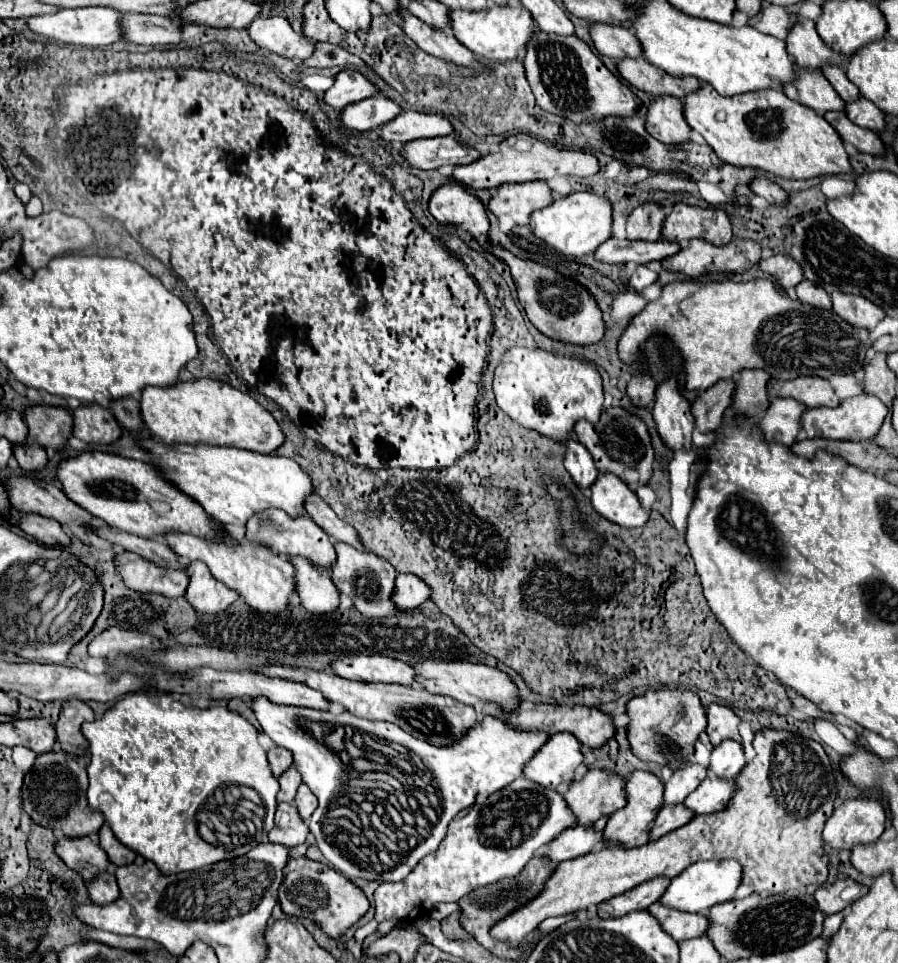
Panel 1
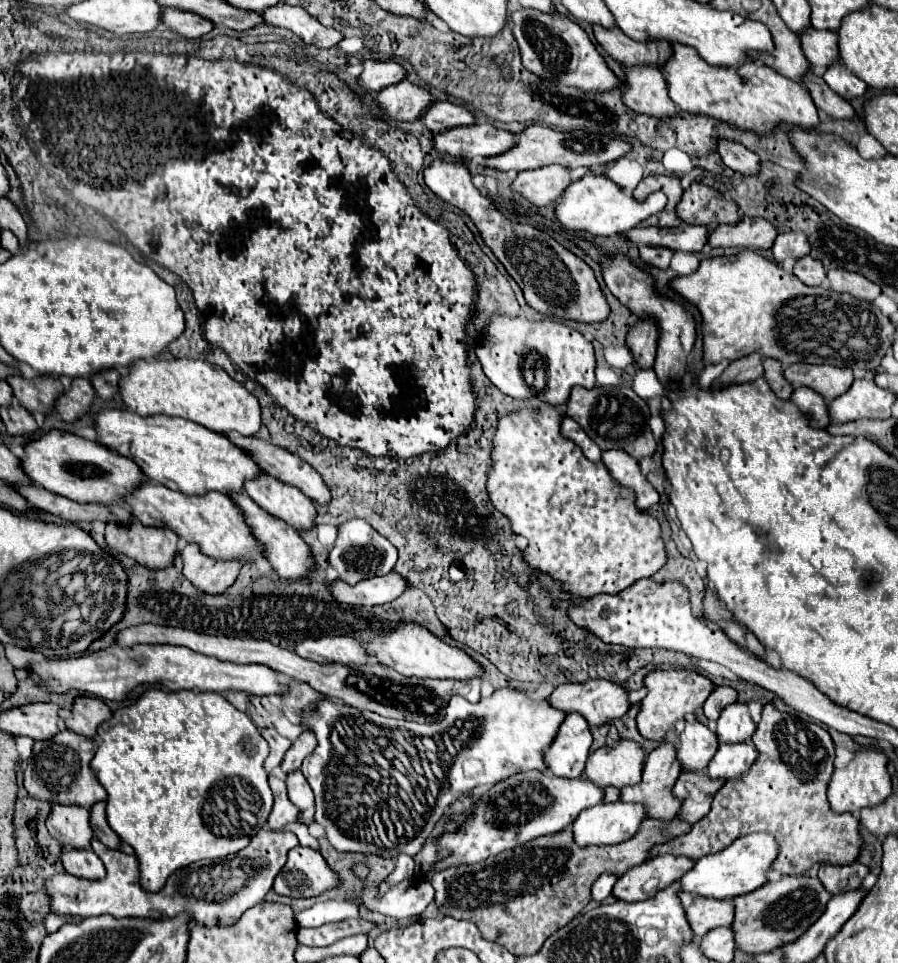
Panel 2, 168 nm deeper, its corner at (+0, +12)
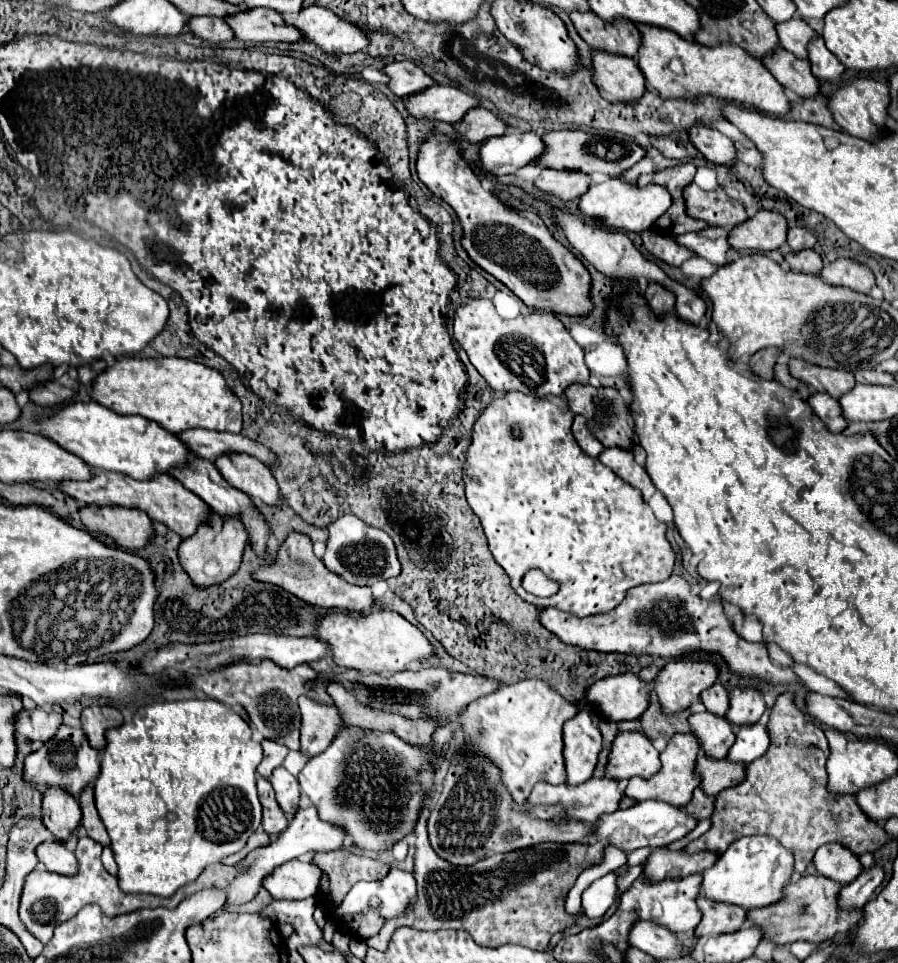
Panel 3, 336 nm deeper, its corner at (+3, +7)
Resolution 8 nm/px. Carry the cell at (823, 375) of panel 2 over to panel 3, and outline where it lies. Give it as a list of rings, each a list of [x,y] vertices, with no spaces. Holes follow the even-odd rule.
[[[800,358],[790,360],[790,372],[792,372],[792,376],[804,380],[816,392],[826,392],[836,398],[844,396],[846,392],[850,392],[856,386],[854,374],[850,374],[846,370],[814,366],[814,364],[808,364],[806,360],[800,360]]]

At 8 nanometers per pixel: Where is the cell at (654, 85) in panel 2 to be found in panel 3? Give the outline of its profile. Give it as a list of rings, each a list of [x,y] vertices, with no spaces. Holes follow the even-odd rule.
[[[592,50],[592,82],[608,102],[638,100],[646,90],[646,80],[634,58]]]

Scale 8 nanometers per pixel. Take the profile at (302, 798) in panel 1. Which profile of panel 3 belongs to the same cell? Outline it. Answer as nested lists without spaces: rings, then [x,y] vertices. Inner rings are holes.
[[[276,768],[272,772],[270,778],[274,790],[276,790],[276,802],[280,804],[280,808],[284,812],[296,812],[298,804],[300,804],[300,788],[298,788],[298,780],[286,770],[286,768]]]

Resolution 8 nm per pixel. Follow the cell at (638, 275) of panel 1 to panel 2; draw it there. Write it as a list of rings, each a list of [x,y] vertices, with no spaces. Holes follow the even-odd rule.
[[[639,247],[641,261],[655,267],[655,269],[667,269],[671,261],[671,251],[665,247]]]

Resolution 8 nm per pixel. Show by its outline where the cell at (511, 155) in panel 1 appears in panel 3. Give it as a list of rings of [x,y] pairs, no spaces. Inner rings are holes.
[[[560,130],[560,132],[548,132],[542,136],[546,140],[548,150],[540,156],[536,162],[542,168],[554,168],[554,170],[580,170],[586,174],[602,172],[612,178],[618,178],[622,172],[632,168],[636,162],[640,162],[646,154],[644,148],[640,148],[634,140],[616,140],[606,136],[596,136],[582,130]]]

